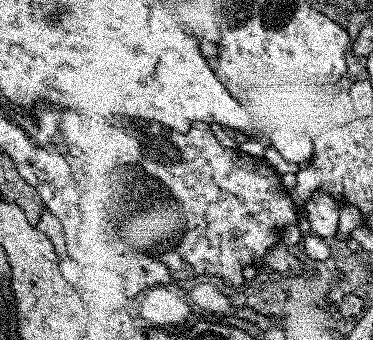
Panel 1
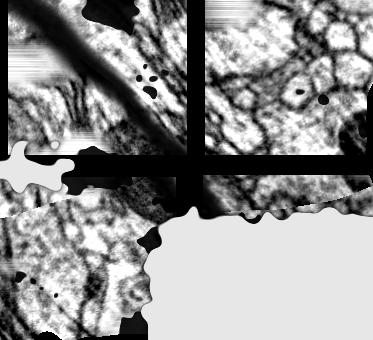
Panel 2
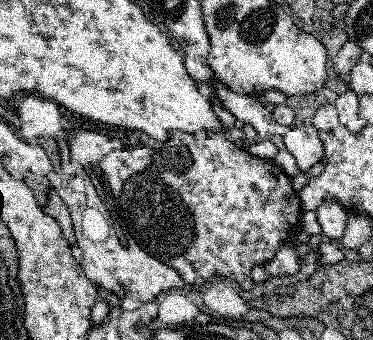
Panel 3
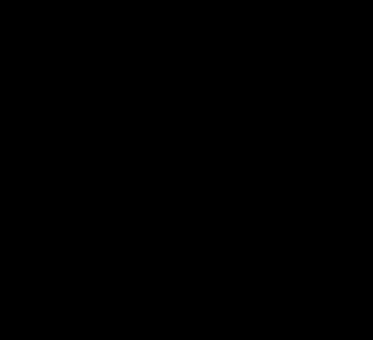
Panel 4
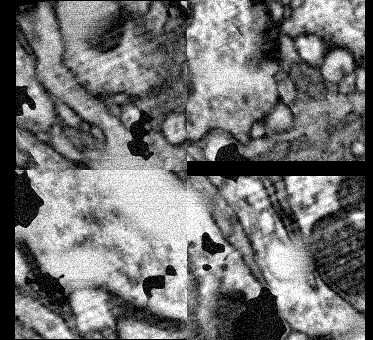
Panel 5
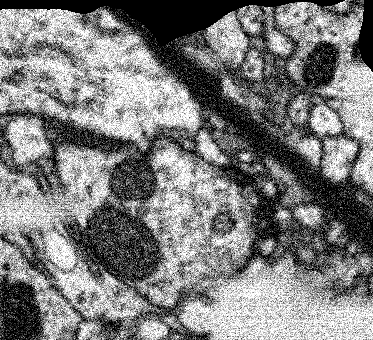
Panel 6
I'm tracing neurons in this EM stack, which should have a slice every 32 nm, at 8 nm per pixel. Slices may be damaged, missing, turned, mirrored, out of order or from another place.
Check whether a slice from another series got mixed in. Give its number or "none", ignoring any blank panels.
none

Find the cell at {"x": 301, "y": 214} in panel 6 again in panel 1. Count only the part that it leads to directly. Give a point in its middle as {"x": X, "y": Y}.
{"x": 322, "y": 211}

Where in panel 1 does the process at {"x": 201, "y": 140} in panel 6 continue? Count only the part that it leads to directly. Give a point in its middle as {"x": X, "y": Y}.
{"x": 251, "y": 148}

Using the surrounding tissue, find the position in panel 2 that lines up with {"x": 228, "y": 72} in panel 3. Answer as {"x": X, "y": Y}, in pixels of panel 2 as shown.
{"x": 179, "y": 56}

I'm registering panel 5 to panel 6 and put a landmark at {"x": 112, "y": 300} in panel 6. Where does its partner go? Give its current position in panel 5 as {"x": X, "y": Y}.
{"x": 326, "y": 313}

